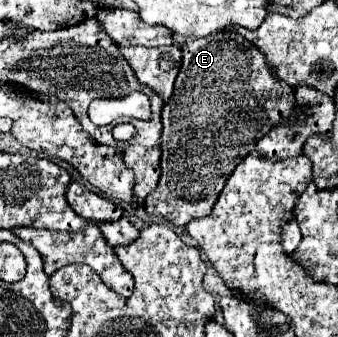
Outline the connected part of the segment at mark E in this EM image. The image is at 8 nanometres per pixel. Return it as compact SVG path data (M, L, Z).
M217 31L205 39L187 41L183 47L183 65L175 81L175 91L163 107L163 133L159 141L161 179L157 191L149 193L145 211L155 217L161 215L177 227L185 227L191 219L209 215L233 169L255 149L257 141L265 133L269 133L283 119L291 119L293 111L293 87L279 81L271 69L267 69L265 57L257 51L257 47L247 43L241 35Z

